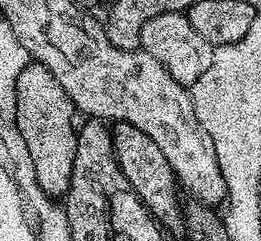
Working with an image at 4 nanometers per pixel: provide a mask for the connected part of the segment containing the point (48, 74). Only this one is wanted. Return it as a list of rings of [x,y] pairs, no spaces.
[[[35,62],[20,70],[20,78],[16,78],[16,126],[20,138],[24,138],[24,146],[28,146],[28,158],[32,158],[36,180],[52,198],[61,197],[70,189],[78,141],[74,116],[75,106],[64,88],[56,82],[51,70]]]

